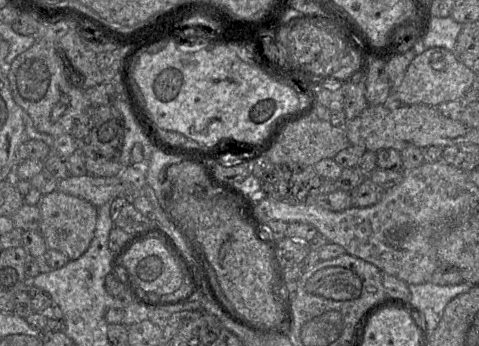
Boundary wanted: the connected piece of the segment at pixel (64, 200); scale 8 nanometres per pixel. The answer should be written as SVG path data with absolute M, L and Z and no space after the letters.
M58 190L42 195L36 205L40 211L39 232L48 249L57 250L70 260L79 258L90 246L97 223L97 207L90 202Z

